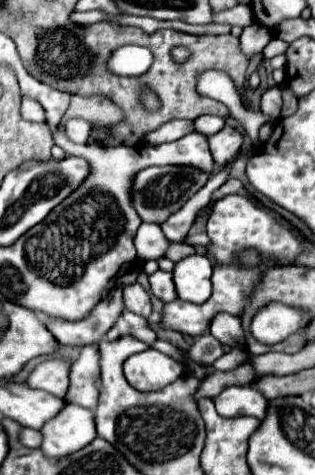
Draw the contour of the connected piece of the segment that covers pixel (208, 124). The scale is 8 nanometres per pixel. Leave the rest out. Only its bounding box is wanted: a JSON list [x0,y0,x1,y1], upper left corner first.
[194,115,226,135]

